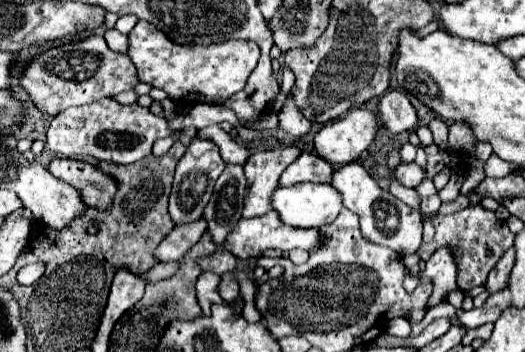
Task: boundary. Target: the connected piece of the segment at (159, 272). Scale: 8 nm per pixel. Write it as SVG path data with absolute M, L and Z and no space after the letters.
M170 261L170 263L158 263L158 267L154 267L152 271L144 273L142 277L144 277L148 283L154 283L154 281L168 279L168 277L176 275L176 271L178 271L178 261Z

